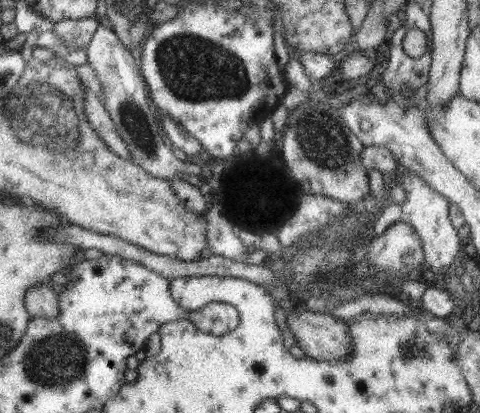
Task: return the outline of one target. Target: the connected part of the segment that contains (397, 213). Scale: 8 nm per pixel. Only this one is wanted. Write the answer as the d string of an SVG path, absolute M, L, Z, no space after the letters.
M408 171L404 175L402 187L406 192L404 203L383 204L378 216L373 220L373 236L382 234L388 226L394 222L405 222L416 231L421 238L423 253L425 256L424 271L435 278L444 276L451 268L456 254L460 250L460 237L457 228L451 223L449 217L449 200L439 192L436 192L428 183L420 179L416 173Z

